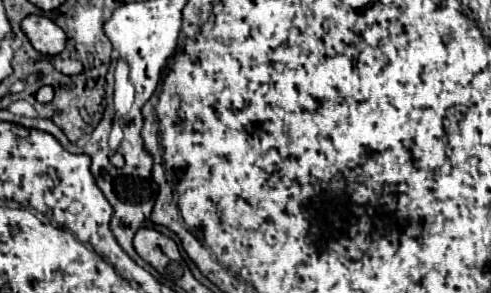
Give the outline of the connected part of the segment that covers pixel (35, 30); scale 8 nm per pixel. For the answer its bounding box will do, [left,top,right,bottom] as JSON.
[21,16,67,56]

